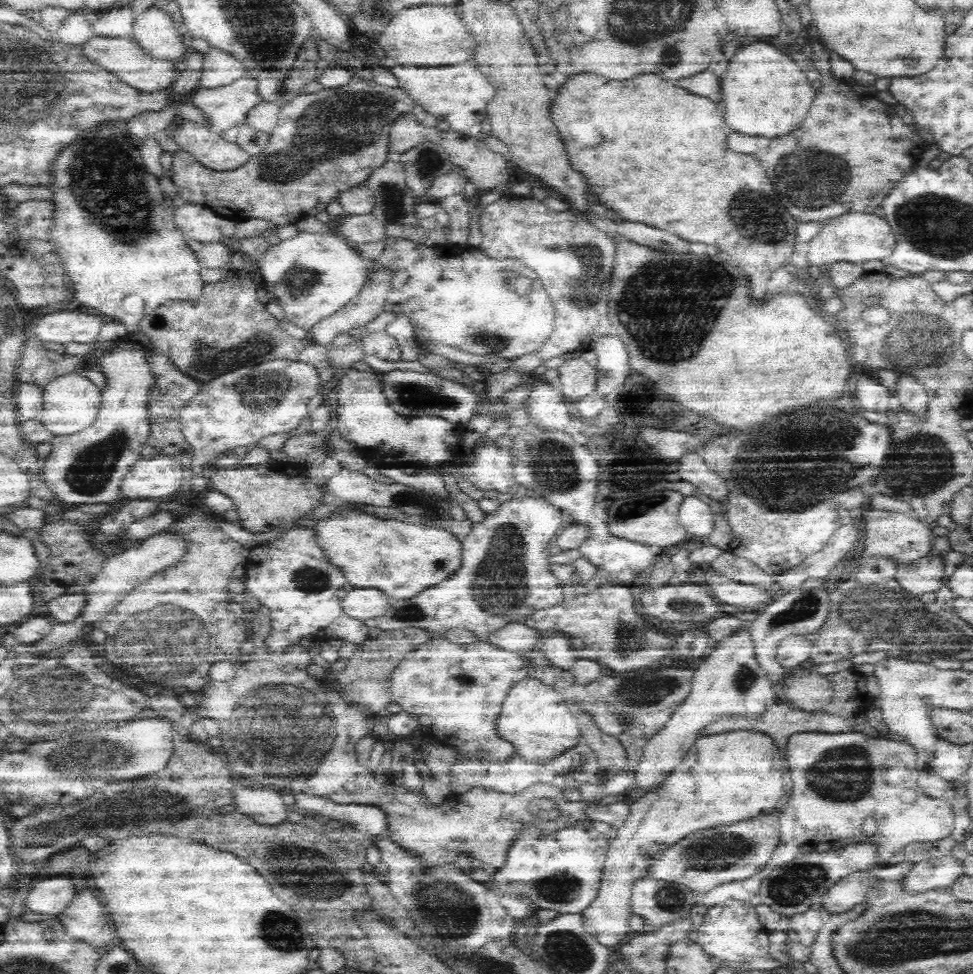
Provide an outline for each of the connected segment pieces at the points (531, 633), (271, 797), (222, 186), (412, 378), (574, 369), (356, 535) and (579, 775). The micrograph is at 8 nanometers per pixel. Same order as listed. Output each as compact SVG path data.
M514 622L486 634L486 642L509 652L523 656L527 651L538 650L541 632Z
M258 787L238 789L237 795L235 795L235 804L258 824L270 827L281 827L287 823L288 812L291 809L284 805L280 791L274 792L268 788Z
M353 78L344 86L333 89L323 88L314 94L304 94L301 92L296 95L294 99L285 101L282 108L280 108L275 128L273 132L269 134L268 147L258 156L251 157L249 162L246 162L242 167L236 168L236 170L219 172L202 165L202 163L198 162L190 153L181 151L173 154L172 169L169 171L168 176L174 184L174 187L176 187L176 196L179 198L179 203L190 203L210 207L220 217L225 216L235 221L249 218L261 218L280 226L284 226L284 224L293 224L309 214L316 204L320 204L320 202L329 204L339 198L346 188L364 183L373 174L374 170L383 166L388 160L387 154L389 152L390 128L394 125L395 119L404 114L412 114L423 126L426 126L434 133L436 132L436 124L440 122L436 116L424 111L420 106L417 106L417 104L414 104L410 96L400 87L388 88L387 86L380 86L376 83L364 82L360 81L360 79Z
M414 370L375 371L380 379L383 394L389 400L390 406L404 416L437 416L445 418L456 426L465 426L476 410L476 395L469 394L462 386L446 380L441 376L428 372Z
M580 353L570 355L557 370L562 394L568 402L580 402L597 388L599 371L584 361Z
M338 502L338 508L318 520L310 527L312 539L316 541L318 549L326 560L337 566L343 573L345 582L354 588L377 589L388 599L407 600L416 596L418 592L437 586L440 582L450 579L450 574L458 570L461 560L461 542L445 529L438 529L420 523L412 523L407 518L382 519L364 510L358 510L355 502L345 502L344 506Z
M581 738L572 748L560 752L558 756L554 756L544 764L528 764L522 756L512 756L506 762L496 764L466 759L466 762L460 762L460 766L454 768L453 780L487 791L516 794L536 783L554 785L561 791L570 787L579 789L583 784L600 782L603 773L596 753Z

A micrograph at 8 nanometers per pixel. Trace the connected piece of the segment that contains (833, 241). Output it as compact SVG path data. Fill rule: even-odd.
M848 213L832 218L810 243L806 254L807 264L824 266L835 262L850 262L862 265L868 260L881 260L888 258L898 246L893 230L884 217L876 214Z

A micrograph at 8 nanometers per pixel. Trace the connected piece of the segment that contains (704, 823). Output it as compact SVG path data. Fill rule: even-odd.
M734 730L698 738L682 762L674 768L667 781L655 791L649 792L629 808L628 818L618 829L615 838L609 841L607 861L603 867L602 880L596 898L582 910L583 926L594 941L616 952L631 936L628 921L633 914L631 894L634 883L649 874L650 866L673 844L689 834L728 826L734 822L770 814L776 802L782 798L782 760L776 742L761 731Z

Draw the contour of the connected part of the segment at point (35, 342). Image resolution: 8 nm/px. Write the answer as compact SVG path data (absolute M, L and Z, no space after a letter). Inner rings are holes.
M37 337L26 340L24 349L17 370L18 383L34 383L43 388L62 374L76 372L74 366L85 364L85 359L81 356L64 355L58 358L50 355Z

